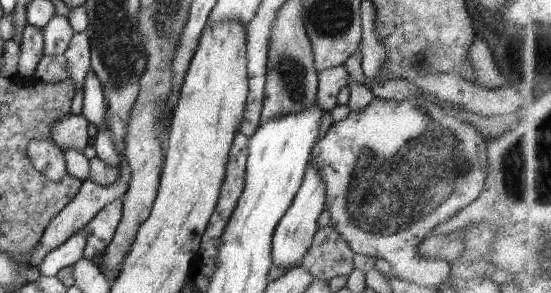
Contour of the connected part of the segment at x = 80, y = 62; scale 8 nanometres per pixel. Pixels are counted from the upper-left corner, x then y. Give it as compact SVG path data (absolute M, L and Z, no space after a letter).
M85 32L74 33L68 48L63 54L67 60L68 72L70 72L70 82L75 88L84 88L86 72L91 70L90 43Z

